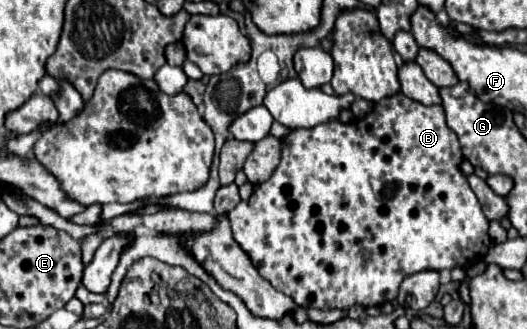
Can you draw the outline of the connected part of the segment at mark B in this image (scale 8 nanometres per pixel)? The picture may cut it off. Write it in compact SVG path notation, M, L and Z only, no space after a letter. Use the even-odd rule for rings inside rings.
M395 94L391 98L383 98L375 104L375 110L367 114L367 118L343 124L339 120L325 122L309 130L293 130L289 136L283 138L283 158L277 166L275 174L253 188L249 200L243 200L229 212L229 222L233 228L235 242L243 248L243 252L251 258L257 272L279 292L291 296L303 308L319 308L331 310L341 308L347 310L355 304L361 306L381 306L383 302L395 300L399 292L399 284L403 278L423 272L423 270L453 270L459 266L469 264L475 258L481 258L491 248L489 238L489 220L483 218L483 210L479 210L479 202L473 190L467 186L467 178L459 170L459 162L463 160L457 134L445 122L443 106L423 106L405 94Z

